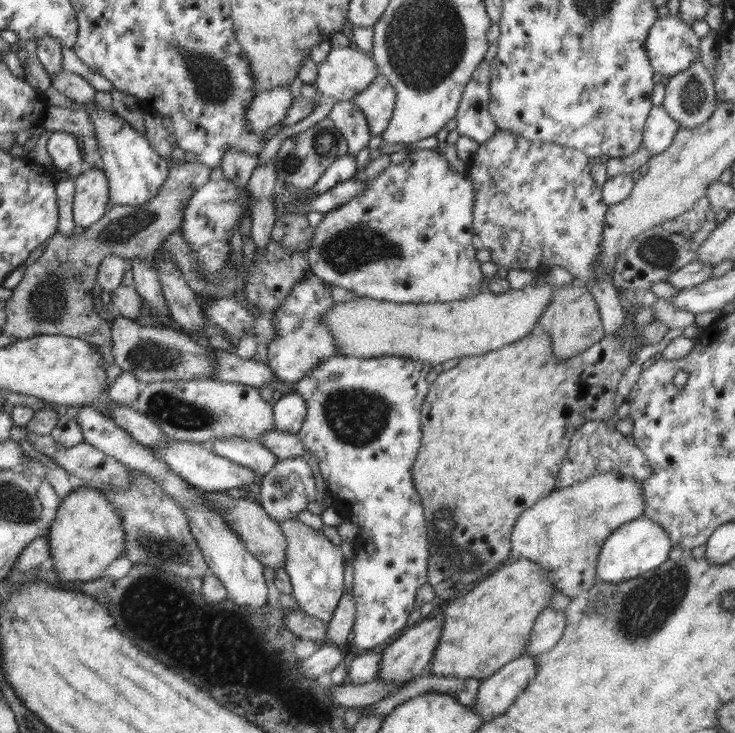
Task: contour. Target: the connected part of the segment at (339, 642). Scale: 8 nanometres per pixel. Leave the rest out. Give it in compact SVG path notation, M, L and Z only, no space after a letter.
M344 591L338 608L334 611L332 620L327 624L326 640L324 643L345 648L348 634L353 631L355 621L355 604L351 592Z

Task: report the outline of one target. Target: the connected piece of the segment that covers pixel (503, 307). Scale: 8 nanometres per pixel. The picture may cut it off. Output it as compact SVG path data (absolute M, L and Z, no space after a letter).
M536 283L510 289L502 294L480 292L476 296L449 303L391 303L370 297L357 296L356 299L344 303L334 303L325 314L323 323L334 335L338 354L344 357L372 358L384 355L412 357L433 366L459 356L481 356L502 348L505 344L520 340L537 324L539 316L550 302L556 287L536 285Z

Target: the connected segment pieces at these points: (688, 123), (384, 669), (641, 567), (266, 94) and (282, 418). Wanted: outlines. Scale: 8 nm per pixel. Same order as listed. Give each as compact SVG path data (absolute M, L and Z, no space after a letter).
M698 61L685 71L669 77L669 82L665 86L665 99L661 105L679 127L692 129L704 124L714 114L718 102L713 77Z
M443 613L437 614L432 618L422 618L422 621L409 626L399 638L394 640L381 653L379 676L387 683L402 683L412 680L414 677L421 676L424 670L430 668L431 660L434 658L436 647L442 632L444 622Z
M642 516L621 527L610 534L602 545L597 560L597 575L600 580L607 583L620 583L636 578L643 572L658 568L669 558L672 549L671 539L658 524Z
M289 84L258 91L245 112L250 131L256 135L264 135L273 126L282 125L293 102Z
M291 392L282 395L272 407L275 428L296 435L307 415L305 400L298 393Z

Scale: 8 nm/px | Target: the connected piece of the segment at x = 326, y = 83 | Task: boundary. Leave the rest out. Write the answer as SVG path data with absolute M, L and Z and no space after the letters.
M337 47L318 64L318 77L313 83L322 98L352 101L376 78L374 60L359 49Z

